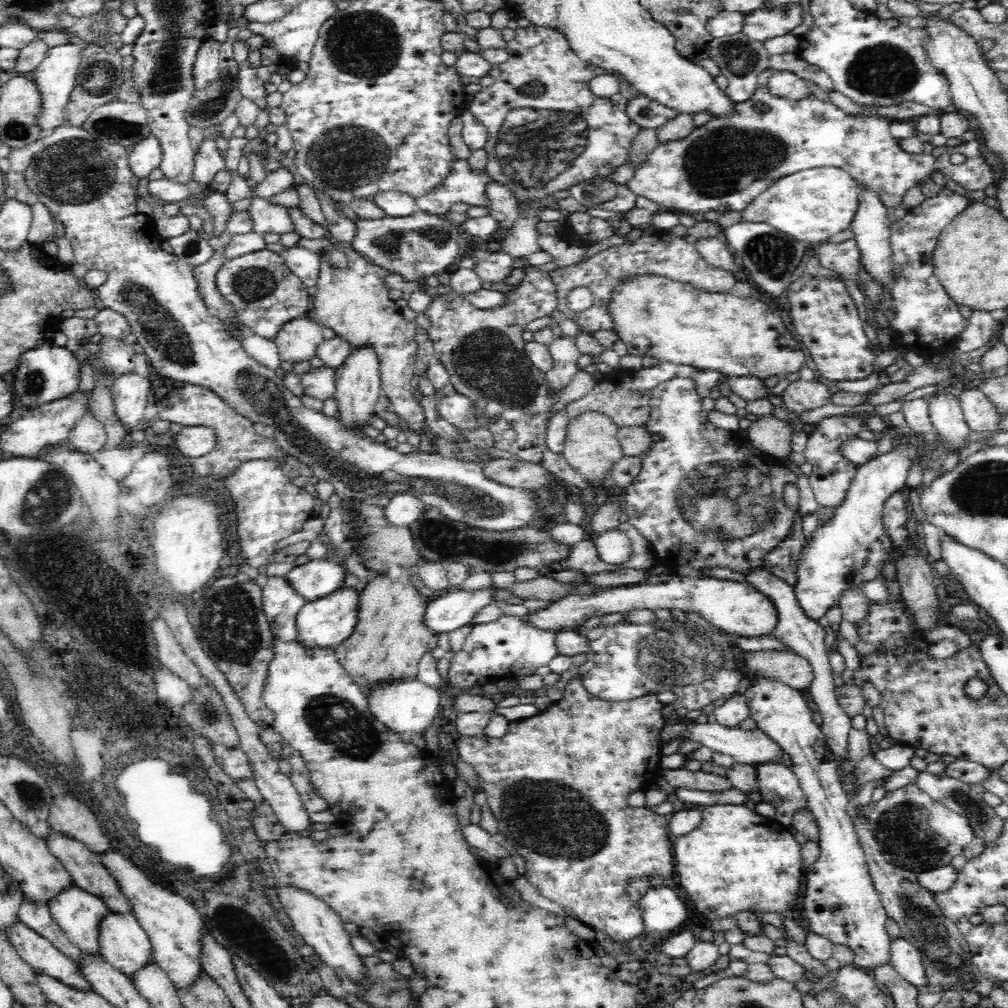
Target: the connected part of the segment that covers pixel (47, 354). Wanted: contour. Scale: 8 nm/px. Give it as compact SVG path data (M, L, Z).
M55 343L41 344L40 347L26 351L21 357L20 364L14 371L16 380L13 390L16 390L16 396L24 406L38 408L58 399L68 398L78 391L80 369L77 356L68 347L58 346Z

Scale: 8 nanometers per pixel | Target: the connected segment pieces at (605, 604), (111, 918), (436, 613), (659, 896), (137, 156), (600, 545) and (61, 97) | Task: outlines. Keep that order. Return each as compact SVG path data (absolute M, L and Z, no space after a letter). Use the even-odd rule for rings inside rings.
M671 572L671 578L665 583L653 581L642 582L638 585L627 585L624 587L616 587L608 590L600 590L590 594L574 594L570 593L567 597L560 600L548 603L545 608L527 613L522 616L525 620L532 621L532 624L540 629L563 629L575 630L577 626L584 624L586 620L590 620L593 616L604 616L604 614L612 614L612 612L630 612L638 609L658 610L658 608L667 608L672 610L682 610L682 612L696 612L702 618L715 626L721 632L736 635L736 636L768 636L778 624L778 611L774 607L774 602L768 596L756 590L748 582L732 581L726 579L716 579L715 577L684 577Z
M112 913L103 921L101 930L100 947L105 961L112 964L118 972L126 975L130 980L138 974L144 965L154 961L151 942L148 934L141 928L137 919L132 914Z
M496 587L466 591L449 590L430 602L424 612L424 625L434 634L452 632L461 626L472 623L478 610L494 600Z
M651 885L642 894L638 907L642 910L643 923L648 932L676 932L682 922L688 918L688 908L682 902L682 898L667 885Z
M150 135L129 148L129 167L138 178L146 178L162 160L162 149L159 140Z
M619 528L609 530L592 538L597 550L597 556L606 564L622 564L630 558L632 552L631 540Z
M73 41L60 46L50 47L44 60L33 70L33 81L40 95L40 111L35 114L35 126L43 136L63 124L66 120L65 106L70 103L70 96L77 83L77 72L81 63L83 44Z

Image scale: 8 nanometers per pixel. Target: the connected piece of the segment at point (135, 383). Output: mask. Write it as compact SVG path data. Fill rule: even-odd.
M144 370L117 375L111 386L115 416L122 426L135 427L152 399L152 380Z

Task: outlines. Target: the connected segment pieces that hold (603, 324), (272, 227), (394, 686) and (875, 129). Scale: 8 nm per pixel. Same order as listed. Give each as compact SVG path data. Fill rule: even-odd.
M658 231L653 235L642 235L638 240L606 248L594 254L587 260L575 265L562 267L547 272L554 285L557 286L558 306L557 315L561 318L573 320L584 333L593 333L599 330L614 330L611 305L617 289L626 283L626 280L642 275L660 275L663 278L690 284L691 287L702 292L716 292L729 294L738 278L734 273L706 262L694 243L686 242L684 236L676 236L667 231ZM586 286L594 294L594 303L582 312L568 311L566 296L572 288Z
M248 175L244 176L244 179L250 187L250 199L252 199L247 210L254 221L252 231L258 232L263 237L268 233L281 235L295 232L294 221L290 218L290 212L286 211L286 207L276 206L266 198L251 194L257 184Z
M400 680L398 682L384 682L382 688L376 688L370 696L369 709L373 715L384 723L390 730L402 734L422 734L430 726L430 722L440 712L440 693L418 680Z
M758 86L756 92L744 102L736 103L734 116L730 118L712 118L703 126L694 127L683 139L658 143L658 146L646 156L646 160L636 168L633 177L626 184L631 194L645 196L666 206L665 210L684 210L698 212L700 217L708 210L739 210L742 211L768 185L782 178L795 177L797 172L820 167L836 167L849 172L859 188L867 188L877 192L878 198L888 208L903 206L902 198L907 190L919 186L926 178L931 178L934 170L944 174L946 178L956 180L967 191L986 190L994 184L995 166L982 152L982 143L978 139L964 141L955 147L949 147L940 156L924 153L906 152L899 141L889 131L891 120L884 117L850 114L841 110L830 101L809 97L802 100L782 99L770 93L767 86ZM763 102L766 109L761 113L754 111L754 105ZM960 152L966 156L961 164L950 162L952 153Z

